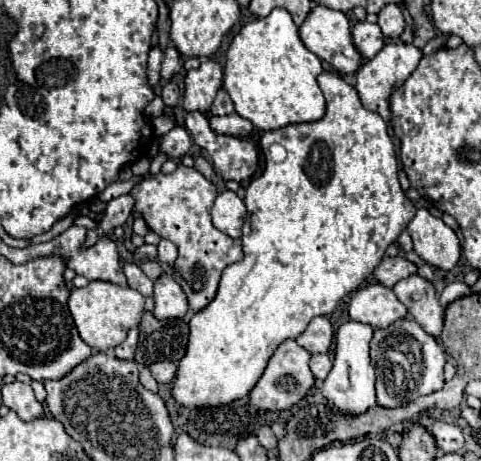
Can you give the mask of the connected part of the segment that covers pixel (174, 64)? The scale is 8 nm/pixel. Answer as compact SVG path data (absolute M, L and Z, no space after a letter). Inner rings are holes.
M170 45L164 51L164 61L162 61L162 71L160 71L162 79L172 79L174 73L180 71L180 67L182 67L182 55L176 51L176 47Z

